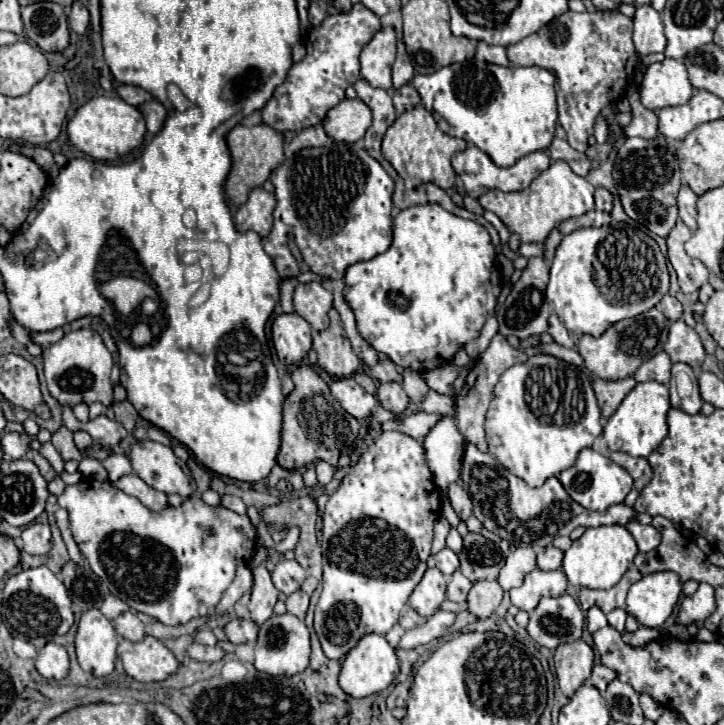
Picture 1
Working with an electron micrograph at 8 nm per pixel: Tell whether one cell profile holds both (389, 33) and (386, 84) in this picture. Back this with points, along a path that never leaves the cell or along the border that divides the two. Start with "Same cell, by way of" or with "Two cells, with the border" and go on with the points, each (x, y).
Same cell, by way of (378, 57)

